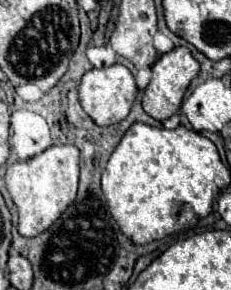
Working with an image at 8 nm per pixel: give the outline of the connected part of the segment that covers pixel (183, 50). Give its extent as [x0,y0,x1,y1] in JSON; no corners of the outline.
[143,47,199,121]

